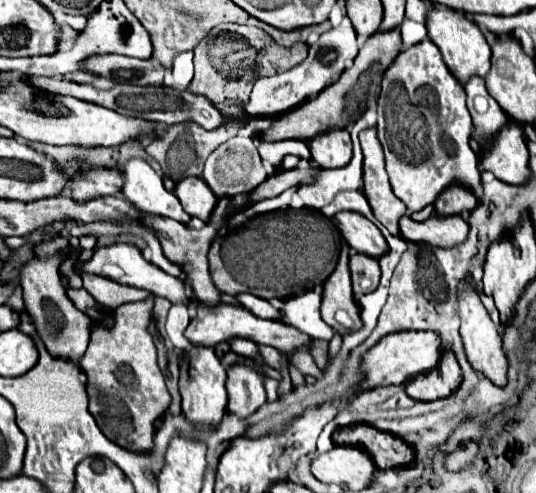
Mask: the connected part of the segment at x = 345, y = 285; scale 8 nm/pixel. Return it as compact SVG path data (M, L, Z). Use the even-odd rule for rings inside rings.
M343 243L339 263L337 263L333 275L323 285L323 303L321 303L321 317L323 317L323 321L329 327L333 327L339 335L345 335L347 329L343 329L335 321L335 313L337 311L349 313L349 317L355 321L355 327L353 327L355 331L359 331L363 327L361 317L359 317L359 305L355 303L355 297L353 297L353 291L351 291L351 277L349 277L347 261L349 261L347 243Z

